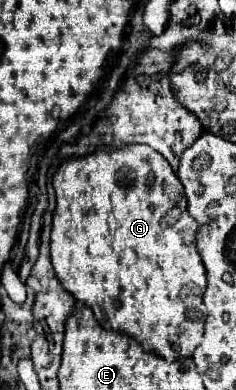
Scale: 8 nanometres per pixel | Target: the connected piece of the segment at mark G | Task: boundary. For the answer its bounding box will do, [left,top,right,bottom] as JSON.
[50,147,206,361]

